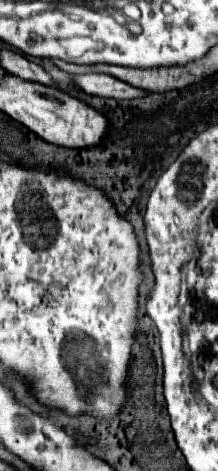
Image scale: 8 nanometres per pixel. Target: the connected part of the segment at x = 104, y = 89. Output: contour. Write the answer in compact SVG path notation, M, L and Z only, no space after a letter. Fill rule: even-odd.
M87 74L87 76L75 76L77 84L93 96L101 96L101 98L115 98L115 100L135 100L141 98L149 92L145 90L137 90L133 86L129 86L127 82L121 82L113 76L107 74Z

